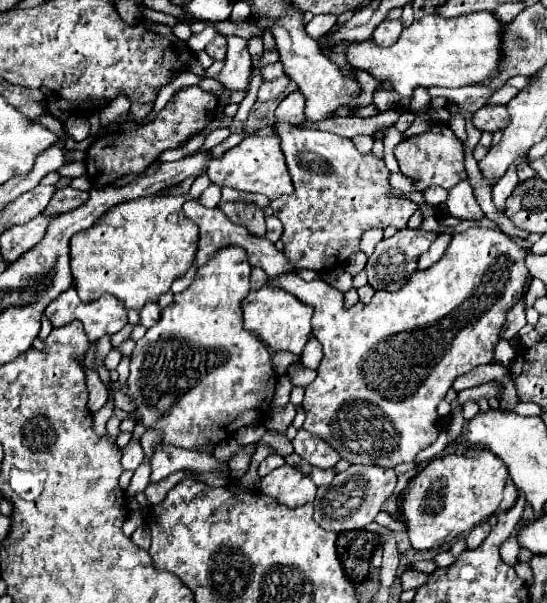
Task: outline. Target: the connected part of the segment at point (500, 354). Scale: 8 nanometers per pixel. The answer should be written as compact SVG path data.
M501 339L498 344L496 344L494 349L494 360L496 362L509 367L515 357L516 351L507 340Z

